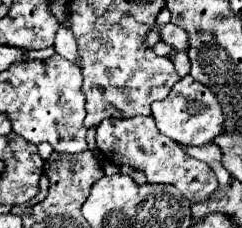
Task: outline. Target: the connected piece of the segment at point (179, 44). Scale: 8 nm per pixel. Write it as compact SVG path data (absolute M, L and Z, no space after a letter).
M169 23L161 27L161 39L169 45L173 45L173 49L177 51L187 51L189 49L189 41L187 41L187 31Z

